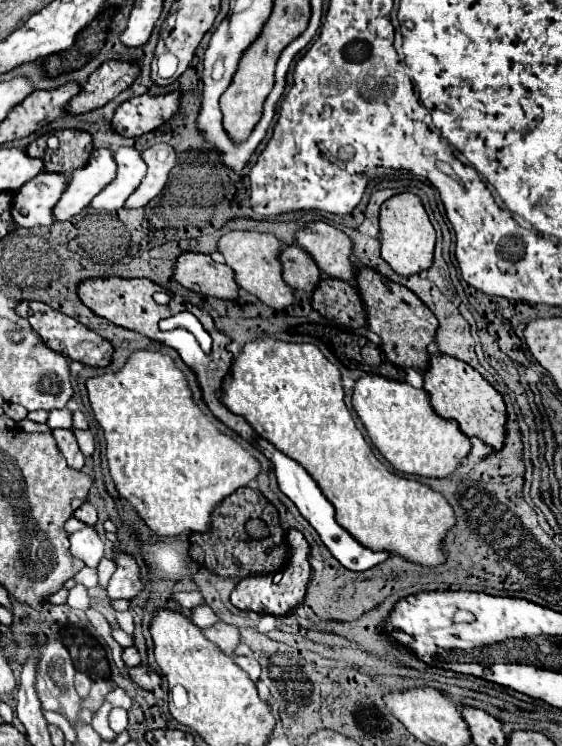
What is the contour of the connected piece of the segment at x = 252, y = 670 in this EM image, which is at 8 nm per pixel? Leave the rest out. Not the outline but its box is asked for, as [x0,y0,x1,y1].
[233,657,261,683]

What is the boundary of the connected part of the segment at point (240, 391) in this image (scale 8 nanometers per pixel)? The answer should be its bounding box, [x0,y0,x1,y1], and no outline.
[223,337,455,567]

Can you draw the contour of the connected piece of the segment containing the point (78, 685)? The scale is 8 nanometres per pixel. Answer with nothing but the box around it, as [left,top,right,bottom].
[75,673,91,697]

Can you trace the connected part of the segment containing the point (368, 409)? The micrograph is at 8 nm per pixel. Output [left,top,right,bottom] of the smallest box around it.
[353,375,471,477]

